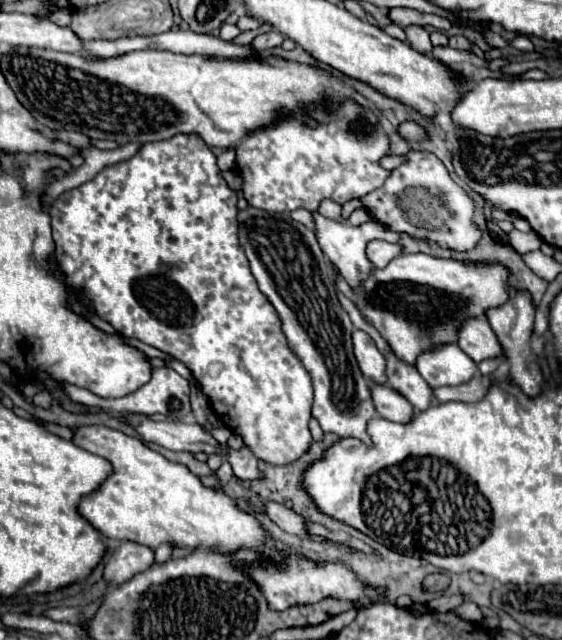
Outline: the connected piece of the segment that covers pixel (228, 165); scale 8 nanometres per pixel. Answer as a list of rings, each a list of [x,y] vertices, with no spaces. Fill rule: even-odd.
[[[228,148],[228,150],[224,150],[222,154],[218,154],[218,168],[220,170],[232,170],[232,166],[234,166],[234,150],[232,148]]]

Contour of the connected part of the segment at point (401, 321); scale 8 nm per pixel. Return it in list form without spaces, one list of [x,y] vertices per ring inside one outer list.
[[[402,254],[384,270],[372,270],[370,278],[356,290],[354,304],[368,322],[384,336],[392,352],[406,364],[416,366],[422,352],[436,350],[444,344],[456,344],[458,332],[468,318],[486,318],[490,308],[508,302],[510,270],[502,262],[462,262],[452,258],[434,258],[428,254]]]

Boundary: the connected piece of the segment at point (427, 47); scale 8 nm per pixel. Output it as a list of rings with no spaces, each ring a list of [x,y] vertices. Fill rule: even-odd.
[[[406,26],[406,36],[408,36],[408,44],[422,52],[422,54],[430,54],[432,50],[432,44],[430,44],[430,38],[428,38],[428,32],[422,28],[422,26]]]

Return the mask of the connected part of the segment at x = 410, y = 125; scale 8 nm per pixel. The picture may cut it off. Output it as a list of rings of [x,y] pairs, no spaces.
[[[406,122],[406,124],[400,124],[398,126],[398,134],[402,136],[402,138],[406,138],[406,140],[424,140],[424,130],[418,126],[418,124],[414,124],[414,122]]]

